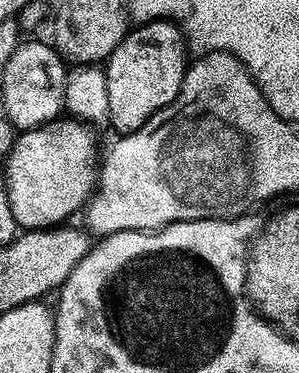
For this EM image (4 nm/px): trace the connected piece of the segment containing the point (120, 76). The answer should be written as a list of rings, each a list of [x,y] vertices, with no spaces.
[[[152,20],[128,31],[103,66],[109,107],[106,119],[116,133],[126,135],[139,129],[153,113],[176,99],[187,69],[185,54],[183,32],[170,20]]]

